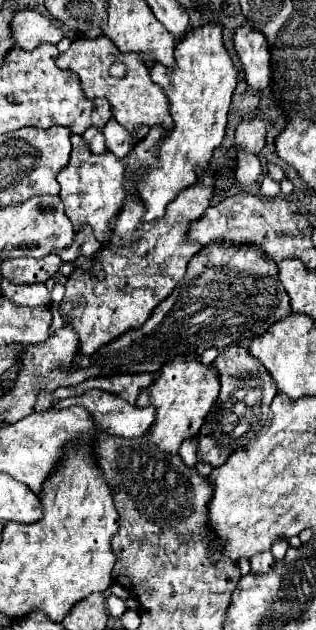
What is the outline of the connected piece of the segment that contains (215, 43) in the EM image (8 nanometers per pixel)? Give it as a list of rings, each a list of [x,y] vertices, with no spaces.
[[[206,24],[188,32],[188,36],[176,44],[174,58],[176,70],[154,64],[150,72],[150,78],[166,90],[174,128],[166,130],[162,124],[152,126],[148,136],[138,140],[130,150],[130,170],[138,176],[134,190],[146,208],[142,216],[144,222],[154,222],[164,216],[166,206],[174,200],[174,196],[196,184],[196,168],[208,166],[214,148],[222,144],[226,114],[238,80],[238,72],[222,44],[222,30],[218,24]]]

